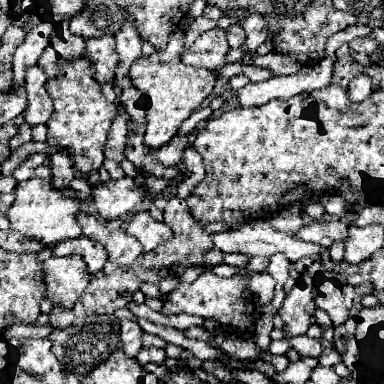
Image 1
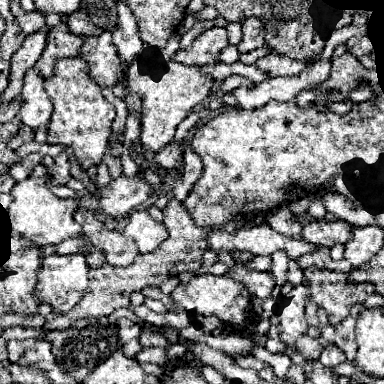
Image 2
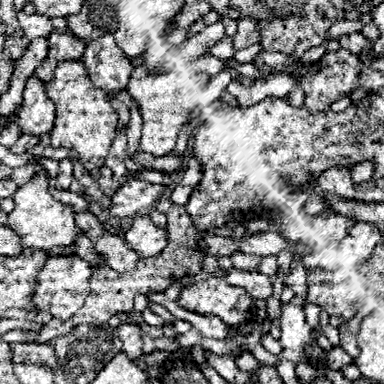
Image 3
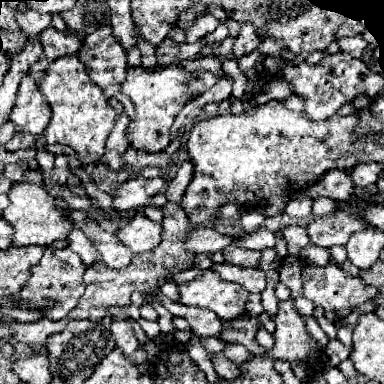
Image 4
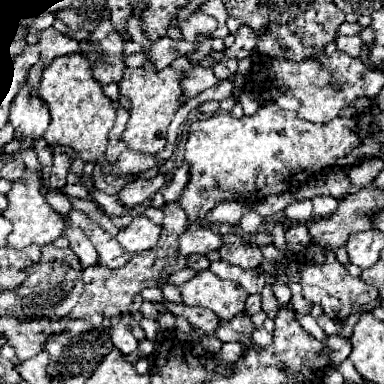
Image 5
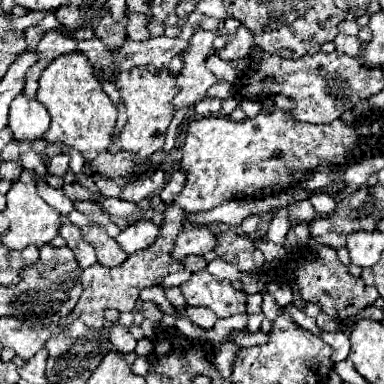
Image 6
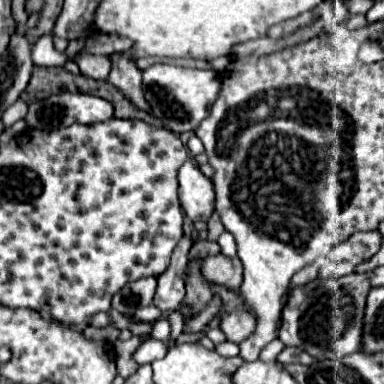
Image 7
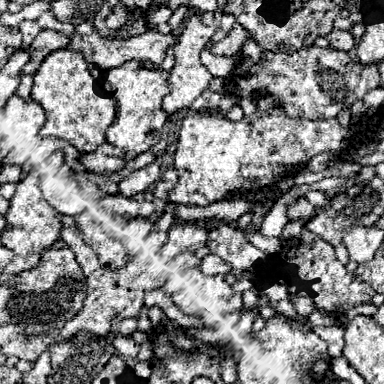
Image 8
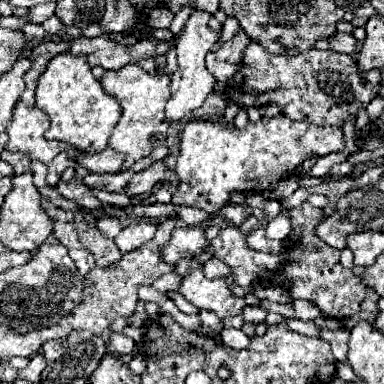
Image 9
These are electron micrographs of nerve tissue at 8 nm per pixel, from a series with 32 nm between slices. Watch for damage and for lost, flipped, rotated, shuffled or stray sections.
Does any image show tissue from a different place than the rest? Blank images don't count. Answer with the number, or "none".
7

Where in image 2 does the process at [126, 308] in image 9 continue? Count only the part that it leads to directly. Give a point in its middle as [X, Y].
[109, 289]

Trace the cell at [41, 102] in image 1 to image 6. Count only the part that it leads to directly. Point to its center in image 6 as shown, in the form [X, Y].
[28, 119]

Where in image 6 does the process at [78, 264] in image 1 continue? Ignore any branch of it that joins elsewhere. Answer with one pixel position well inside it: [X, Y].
[49, 290]

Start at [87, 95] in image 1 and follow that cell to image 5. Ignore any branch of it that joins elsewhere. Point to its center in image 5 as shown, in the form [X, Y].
[82, 116]

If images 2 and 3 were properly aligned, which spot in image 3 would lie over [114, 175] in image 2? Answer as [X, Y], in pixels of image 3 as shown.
[118, 179]

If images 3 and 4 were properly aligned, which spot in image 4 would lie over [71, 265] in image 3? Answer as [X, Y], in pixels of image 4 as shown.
[67, 261]

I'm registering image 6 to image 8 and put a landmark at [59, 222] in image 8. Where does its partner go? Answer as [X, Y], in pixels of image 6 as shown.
[54, 218]

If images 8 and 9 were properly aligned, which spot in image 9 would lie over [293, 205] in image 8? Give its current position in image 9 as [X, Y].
[297, 209]

